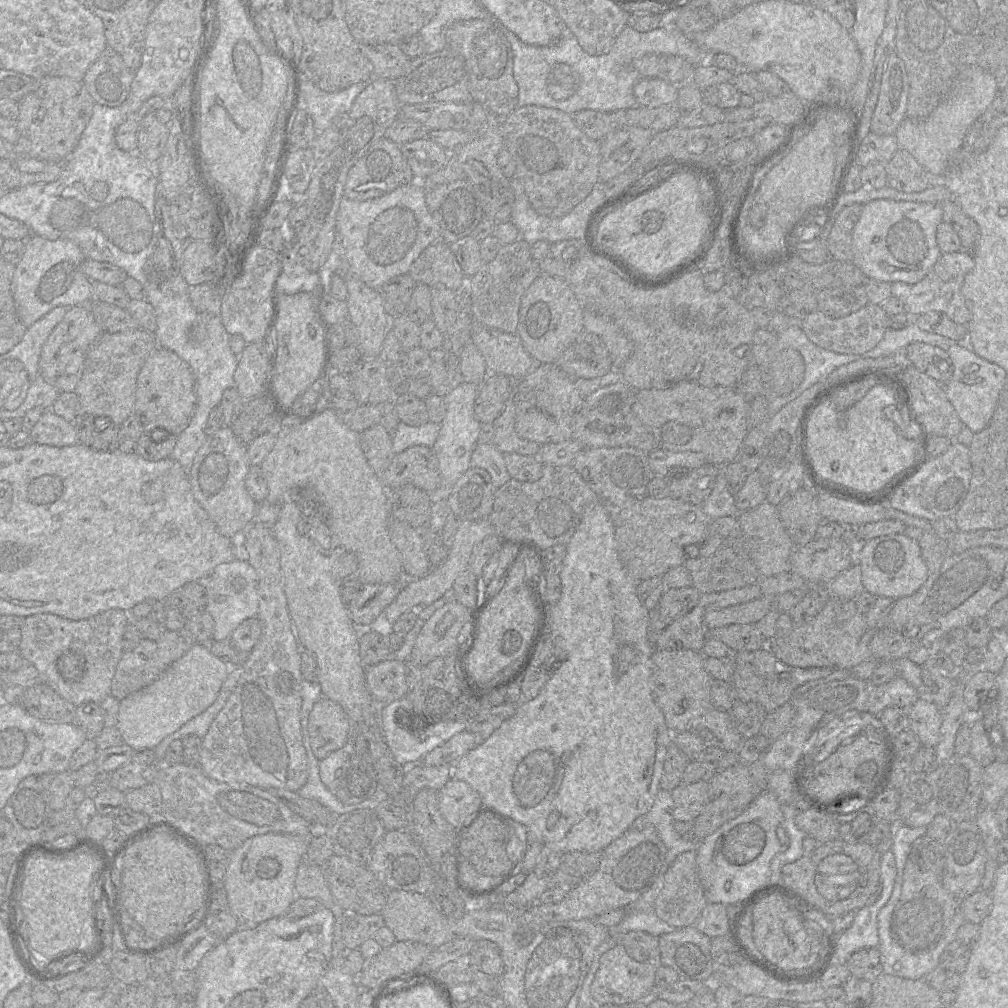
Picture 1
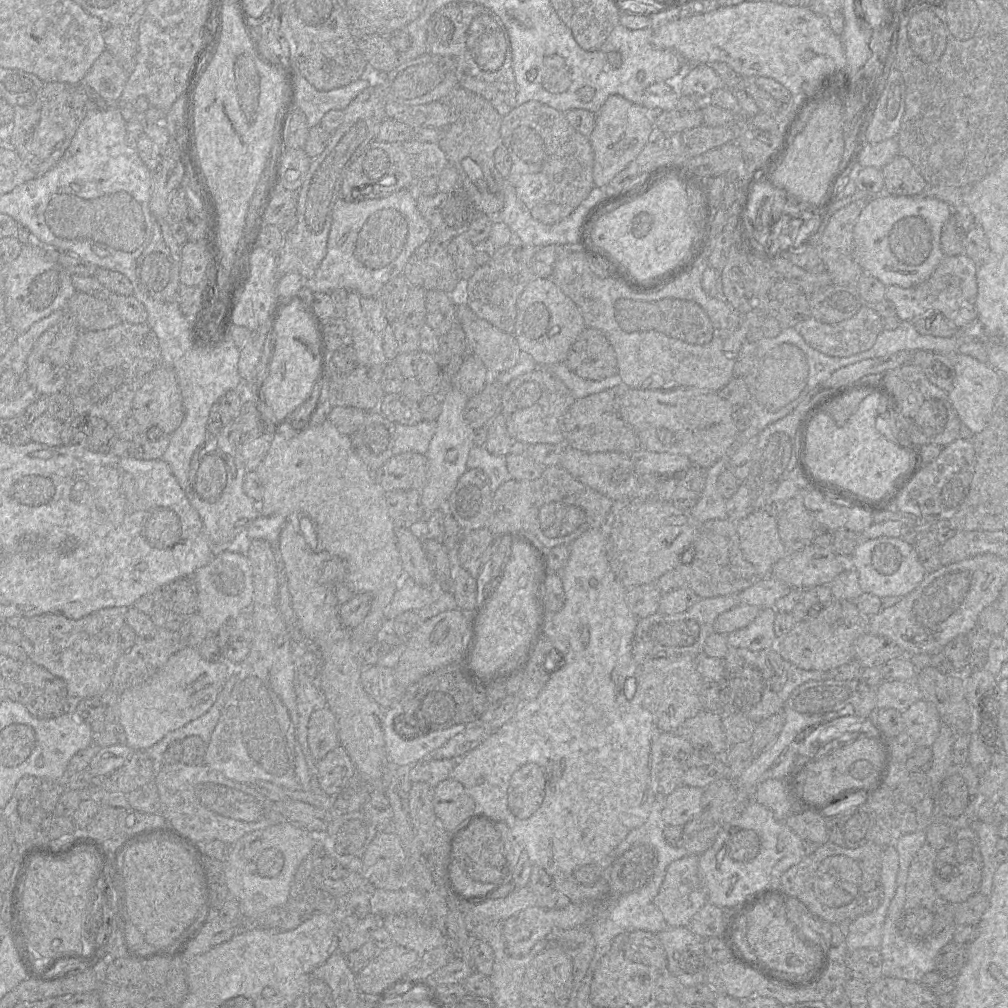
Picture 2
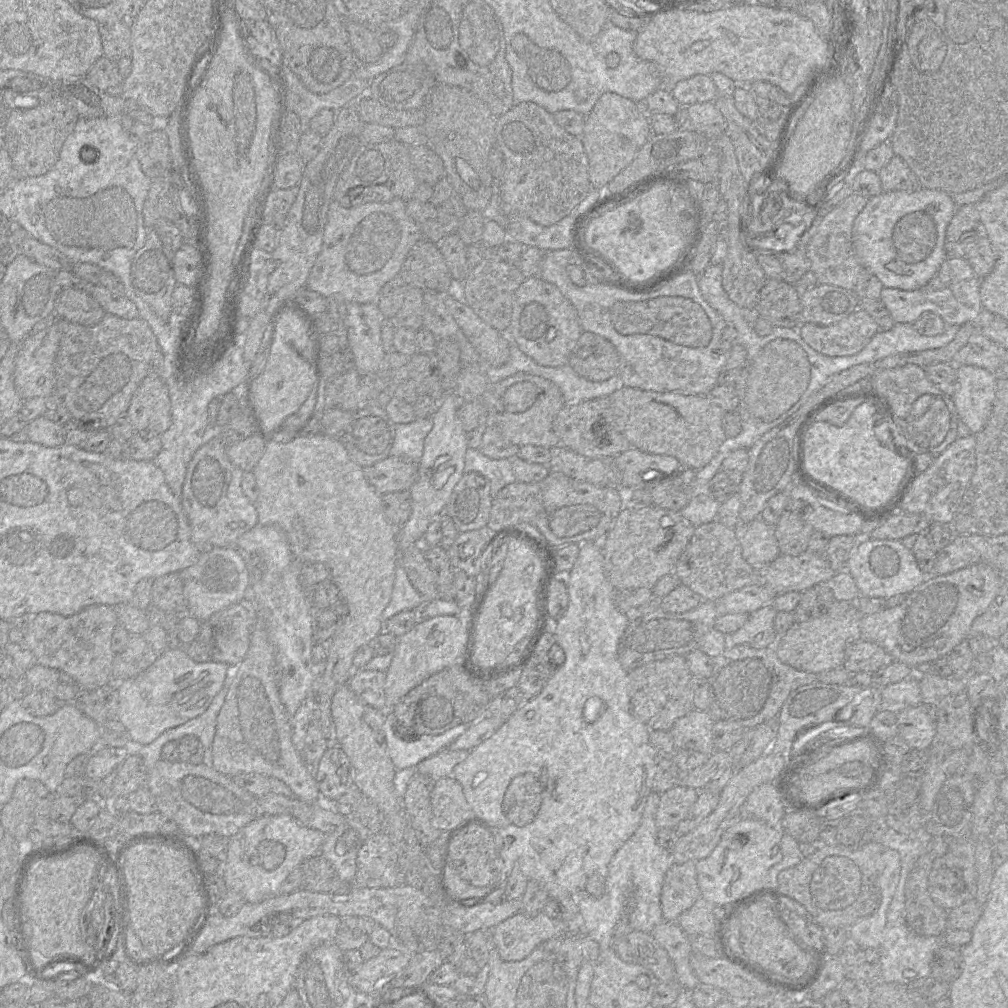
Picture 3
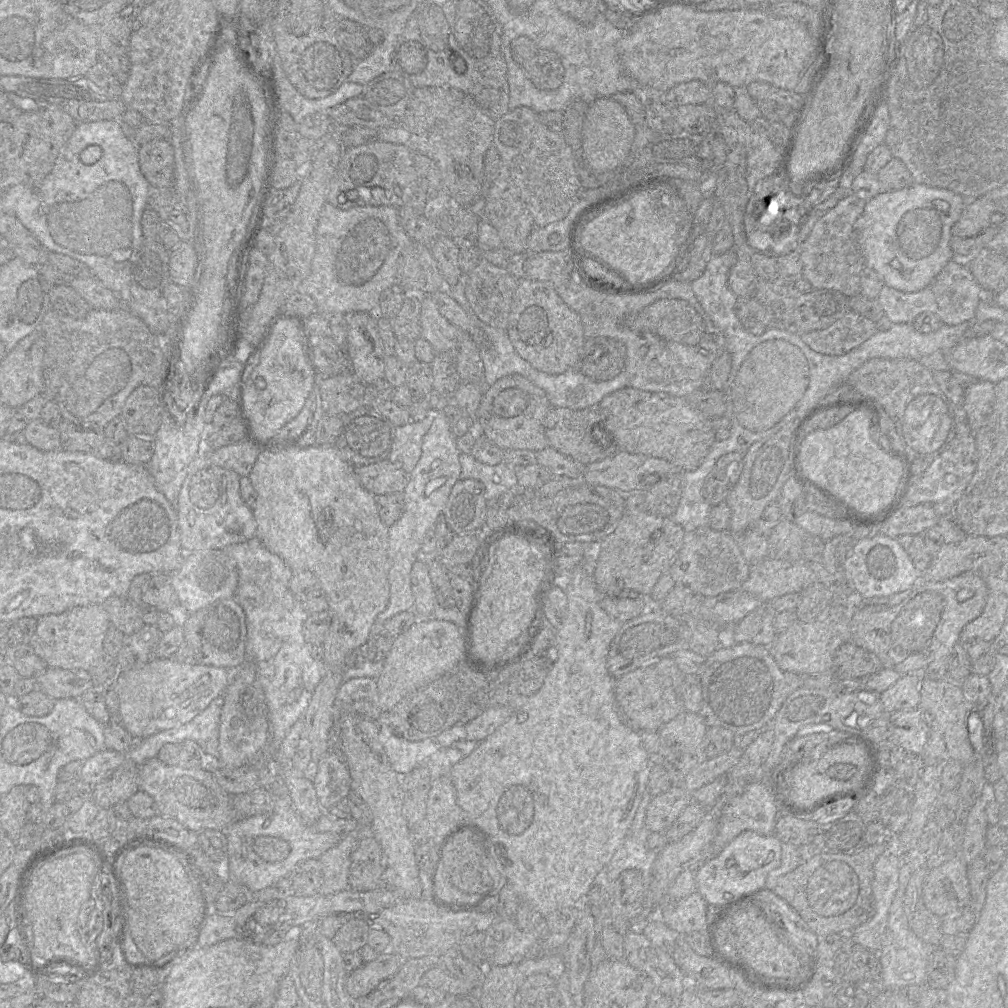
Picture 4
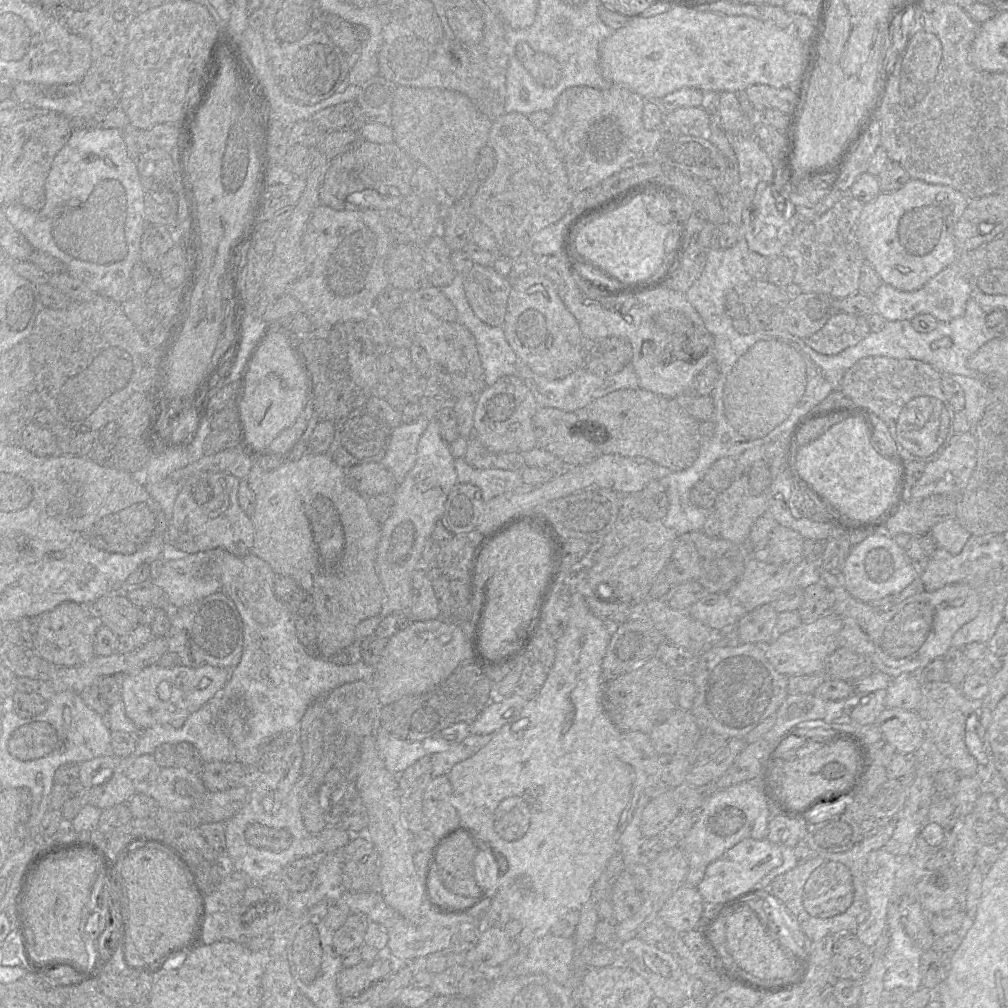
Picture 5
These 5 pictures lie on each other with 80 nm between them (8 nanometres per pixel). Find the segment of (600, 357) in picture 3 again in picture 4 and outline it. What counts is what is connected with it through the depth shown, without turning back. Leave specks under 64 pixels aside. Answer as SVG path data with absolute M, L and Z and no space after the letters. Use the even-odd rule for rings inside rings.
M610 337L586 338L577 369L595 381L607 381L624 370L625 345Z

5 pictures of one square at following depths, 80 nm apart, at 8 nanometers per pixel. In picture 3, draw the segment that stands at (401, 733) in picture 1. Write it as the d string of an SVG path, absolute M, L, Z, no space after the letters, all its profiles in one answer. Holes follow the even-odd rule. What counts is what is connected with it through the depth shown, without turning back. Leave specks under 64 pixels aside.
M387 711L383 732L388 755L397 770L416 767L421 761L448 749L448 746L462 735L473 723L456 726L440 735L423 735L417 740L404 740L397 736L396 718Z

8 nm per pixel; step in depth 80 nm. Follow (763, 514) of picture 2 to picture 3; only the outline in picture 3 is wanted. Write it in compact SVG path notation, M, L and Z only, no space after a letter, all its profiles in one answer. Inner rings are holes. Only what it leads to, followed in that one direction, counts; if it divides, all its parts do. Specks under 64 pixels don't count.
M760 517L739 523L735 528L743 558L757 571L775 560L780 554L775 525L770 525Z

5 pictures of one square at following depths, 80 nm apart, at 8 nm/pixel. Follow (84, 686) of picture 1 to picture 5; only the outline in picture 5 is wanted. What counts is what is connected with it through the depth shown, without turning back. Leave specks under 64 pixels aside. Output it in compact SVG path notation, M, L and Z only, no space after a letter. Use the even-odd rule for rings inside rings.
M67 601L37 617L39 617L39 627L32 641L32 647L52 666L77 666L90 661L95 656L95 635L102 626L102 621L94 610L93 603Z

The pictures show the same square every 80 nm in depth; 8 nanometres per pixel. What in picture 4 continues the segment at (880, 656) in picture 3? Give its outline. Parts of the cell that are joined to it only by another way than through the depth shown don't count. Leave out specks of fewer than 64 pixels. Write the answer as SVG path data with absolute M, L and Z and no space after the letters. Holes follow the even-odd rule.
M849 640L835 652L832 673L836 679L865 679L881 668L875 654Z

